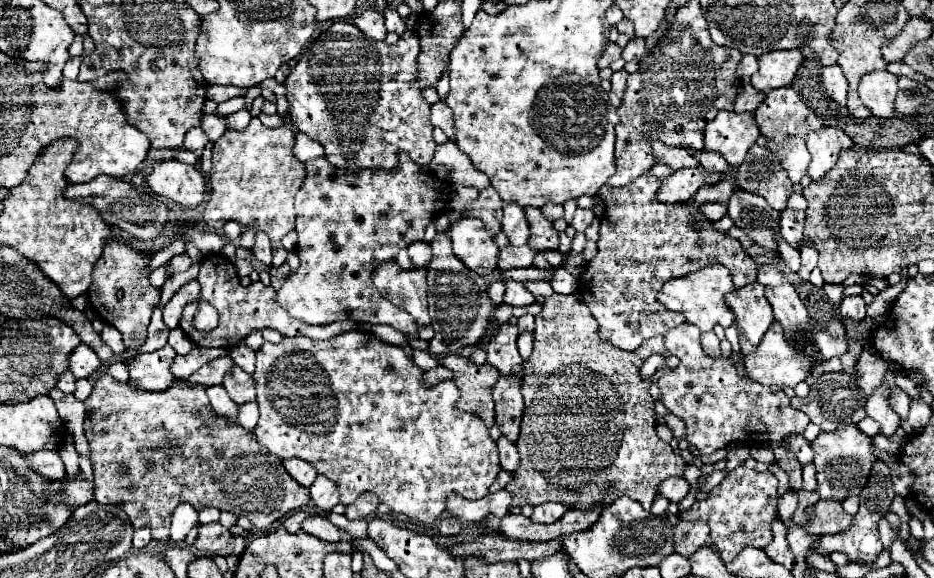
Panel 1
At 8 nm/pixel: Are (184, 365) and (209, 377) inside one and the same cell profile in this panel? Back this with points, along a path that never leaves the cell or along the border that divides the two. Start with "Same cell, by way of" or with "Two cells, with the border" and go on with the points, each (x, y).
Two cells, with the border (187, 381), (189, 376), (199, 370), (203, 364), (209, 363), (218, 357), (229, 355)

